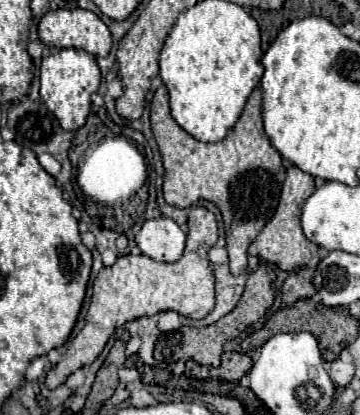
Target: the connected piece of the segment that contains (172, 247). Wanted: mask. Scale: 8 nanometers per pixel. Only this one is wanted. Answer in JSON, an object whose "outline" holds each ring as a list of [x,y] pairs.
{"outline":[[[169,217],[149,219],[143,223],[139,233],[135,235],[137,247],[143,255],[155,261],[179,261],[185,249],[185,233],[183,229]]]}

